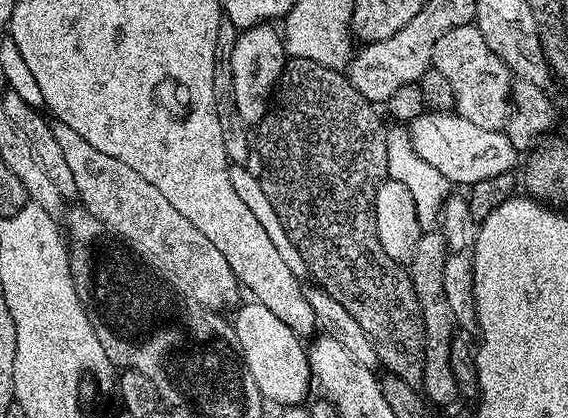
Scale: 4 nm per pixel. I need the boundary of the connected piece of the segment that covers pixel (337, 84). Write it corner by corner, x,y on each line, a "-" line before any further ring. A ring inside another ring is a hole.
292,57
292,58
290,58
290,60
288,60
288,62
287,62
287,64
286,64
286,65
284,65
284,67
283,67
283,73
282,73
282,75
281,75
281,76
280,76
280,77
279,77
279,83
278,83
278,85
276,85
276,86
275,86
275,92
274,92
274,94
273,94
273,96
272,96
272,98
271,98
271,100
270,100
270,102
269,102
269,108
268,108
268,111
267,111
267,113
266,113
266,114
265,114
265,116
263,116
263,117
262,117
262,118
261,118
261,119
260,119
260,120
259,120
259,124
258,124
258,126
257,126
257,128
256,128
256,129
255,129
255,130
254,130
254,132
255,132
255,133
256,133
256,134
257,134
257,136
258,136
258,137
259,137
259,147
260,147
260,149
261,149
261,150
262,150
262,152
263,152
263,157
264,157
264,161
266,161
266,172
265,172
265,173
264,173
264,177
266,177
266,190
265,190
265,195
269,195
269,203
273,203
273,211
277,211
277,219
281,219
281,227
285,227
285,231
286,231
286,232
287,232
287,234
288,234
288,235
289,235
289,239
290,239
290,240
291,240
291,242
292,242
292,243
293,243
293,247
297,247
297,251
298,251
298,252
299,252
299,254
300,254
300,255
301,255
301,259
302,259
302,260
303,260
303,262
305,262
305,263
306,263
306,264
307,264
307,272
308,272
308,274
310,274
310,276
311,276
311,277
312,277
312,278
313,278
313,277
314,277
314,276
315,276
315,281
314,281
314,284
315,284
315,285
316,285
316,286
318,286
318,288
320,288
320,289
324,289
324,291
325,291
325,292
326,292
326,293
328,293
328,294
329,294
329,295
333,295
333,299
337,299
337,303
341,303
341,307
345,307
345,311
349,311
349,315
353,315
353,319
357,319
357,323
361,323
361,331
365,331
365,332
366,332
366,333
367,333
367,336
368,336
368,337
370,337
370,338
371,338
371,340
372,340
372,341
374,341
374,343
375,343
375,349
376,349
376,351
377,351
377,352
379,352
379,365
380,365
380,366
382,366
382,368
383,368
383,369
384,369
384,370
386,370
386,372
389,372
389,373
392,373
392,374
393,374
393,375
397,375
397,379
405,379
405,383
409,383
409,384
410,384
410,385
413,385
413,386
416,386
416,387
419,387
419,386
422,386
422,384
423,384
423,364
424,364
424,363
425,363
425,351
424,351
424,350
423,350
423,348
424,348
424,347
425,347
425,327
424,327
424,326
423,326
423,316
422,316
422,315
421,315
421,303
417,303
417,291
413,291
413,283
412,283
412,282
411,282
411,274
410,274
410,272
408,272
408,270
407,270
407,269
406,269
406,268
404,268
404,266
403,266
403,265
402,265
402,264
400,264
400,262
397,262
397,261
394,261
394,260
393,260
393,259
389,259
389,255
385,255
385,247
381,247
381,239
377,239
377,223
376,223
376,222
375,222
375,196
376,196
376,195
377,195
377,187
378,187
378,186
379,186
379,185
380,185
380,184
381,184
381,182
383,182
383,181
385,181
385,180
388,180
388,175
387,175
387,142
388,142
388,140
389,140
389,134
387,134
387,129
386,129
386,127
385,127
385,126
383,126
383,121
384,121
384,118
383,118
383,117
382,117
382,116
381,116
381,113
380,113
380,117
381,117
381,118
379,118
379,113
378,113
378,111
377,111
377,110
375,110
375,109
378,109
378,108
376,108
376,106
375,106
375,105
374,105
374,104
372,104
372,102
370,102
370,101
367,101
367,100
366,100
366,99
365,99
365,98
363,98
363,96
362,96
362,95
361,95
361,94
359,94
359,92
357,92
357,90
355,90
355,88
353,88
353,87
352,87
352,86
351,86
351,82
350,82
350,81
348,81
348,80
347,80
347,78
346,78
346,76
344,76
344,74
343,74
343,73
342,73
342,72
340,72
340,70
339,70
339,69
338,69
338,68
335,68
335,67
332,67
332,66
330,66
330,65
322,65
322,64
321,64
321,63
317,63
317,62
316,62
316,61
314,61
314,60
313,60
313,59
301,59
301,58
300,58
300,57
-
289,141
295,141
295,148
292,148
292,147
291,147
291,146
289,146

